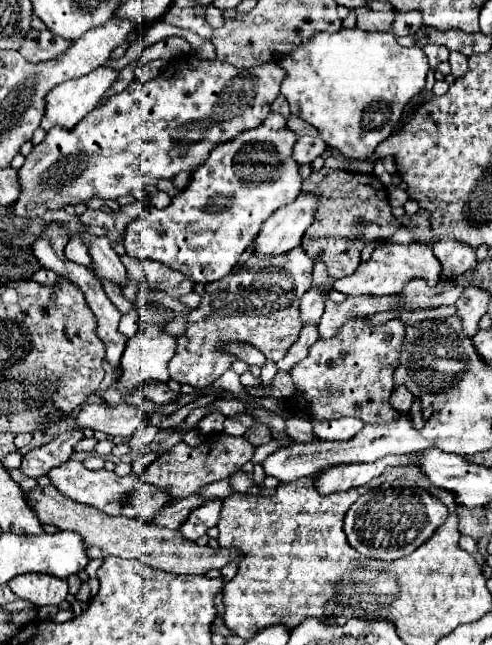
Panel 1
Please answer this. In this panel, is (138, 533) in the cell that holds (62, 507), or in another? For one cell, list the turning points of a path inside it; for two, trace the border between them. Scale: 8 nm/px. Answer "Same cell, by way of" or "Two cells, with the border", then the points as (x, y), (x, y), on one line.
Same cell, by way of (100, 536)

